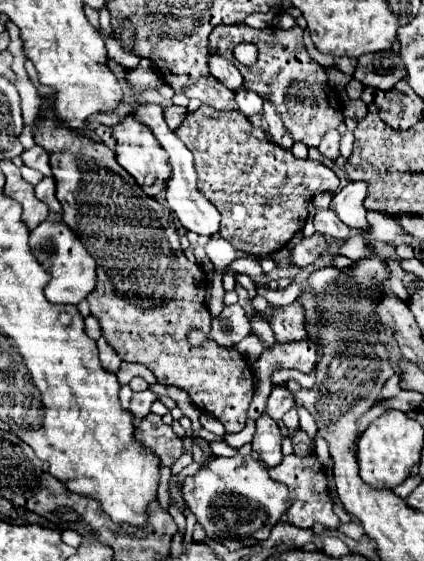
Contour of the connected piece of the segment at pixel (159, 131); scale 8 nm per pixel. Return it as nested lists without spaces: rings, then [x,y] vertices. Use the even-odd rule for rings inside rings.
[[[139,104],[135,108],[135,116],[139,122],[147,124],[153,132],[153,136],[157,138],[159,146],[167,152],[169,156],[169,164],[171,164],[171,180],[167,182],[167,204],[169,208],[175,212],[175,216],[179,218],[179,222],[187,228],[187,230],[193,230],[197,234],[205,234],[205,236],[211,236],[219,230],[219,220],[221,220],[221,214],[219,210],[203,196],[203,192],[199,192],[197,184],[197,172],[193,168],[193,154],[181,144],[181,140],[173,134],[173,130],[165,124],[165,118],[163,118],[163,110],[161,106],[157,104]]]

